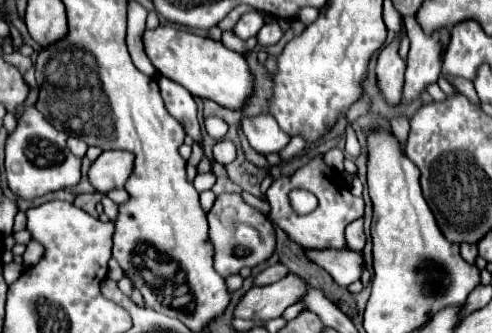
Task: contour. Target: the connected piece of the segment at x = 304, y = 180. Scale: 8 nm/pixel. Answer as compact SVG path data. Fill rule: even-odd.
M321 157L311 159L305 167L297 169L291 177L281 177L281 179L273 181L271 187L267 189L267 199L271 205L269 219L279 229L283 229L287 233L287 237L291 241L295 241L301 249L331 249L331 247L343 249L345 247L345 227L349 225L349 221L363 217L363 199L357 199L349 191L347 179L339 171L329 169ZM293 189L311 191L319 199L317 209L309 215L295 213L289 203L289 193Z

